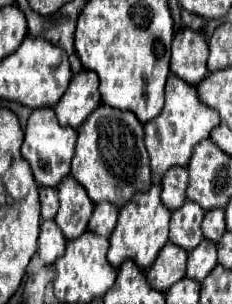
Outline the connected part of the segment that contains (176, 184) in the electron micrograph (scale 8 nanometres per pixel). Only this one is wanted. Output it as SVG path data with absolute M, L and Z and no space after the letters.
M175 166L163 176L161 200L169 210L177 210L187 200L187 184L189 184L187 166Z

